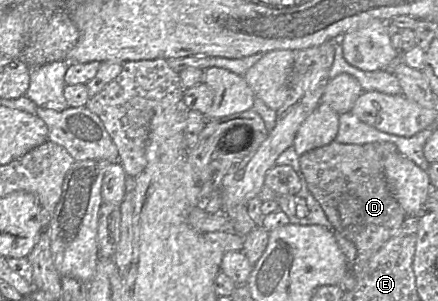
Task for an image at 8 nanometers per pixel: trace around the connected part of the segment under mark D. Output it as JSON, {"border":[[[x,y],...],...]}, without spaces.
{"border":[[[334,140],[299,156],[300,168],[310,193],[321,205],[334,230],[353,242],[357,249],[356,259],[351,265],[351,273],[356,279],[363,277],[363,270],[369,260],[399,231],[407,218],[405,211],[392,195],[384,174],[385,158],[393,152],[397,152],[397,147],[389,142],[342,144]]]}

